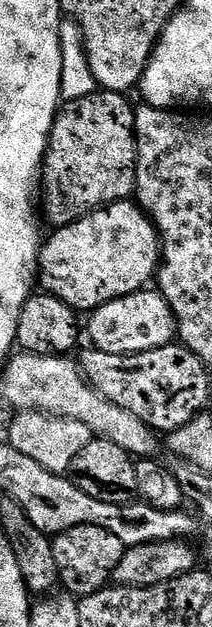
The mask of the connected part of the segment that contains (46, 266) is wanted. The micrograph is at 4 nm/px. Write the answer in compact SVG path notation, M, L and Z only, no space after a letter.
M121 201L118 203L110 203L107 207L94 211L91 215L87 215L80 219L77 223L72 223L69 227L62 227L51 232L53 235L47 236L46 242L40 248L40 269L39 278L42 280L42 287L45 292L51 293L60 299L61 302L71 307L77 313L91 313L97 311L102 305L106 305L115 299L121 299L127 295L133 295L135 291L145 290L149 286L148 283L153 282L154 276L157 274L158 268L162 262L162 244L160 236L156 230L155 223L140 210L139 206L132 201Z

